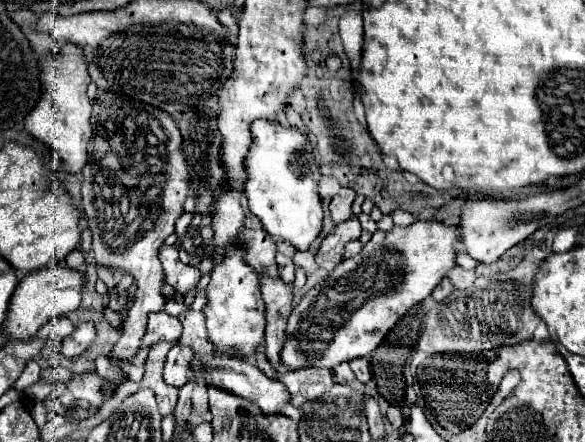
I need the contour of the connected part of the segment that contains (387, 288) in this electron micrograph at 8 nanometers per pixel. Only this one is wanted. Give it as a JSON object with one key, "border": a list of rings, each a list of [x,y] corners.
{"border":[[[415,220],[413,224],[403,228],[395,226],[391,232],[377,230],[357,256],[343,260],[321,284],[317,284],[299,300],[299,304],[291,312],[287,326],[287,342],[281,352],[283,366],[289,370],[305,366],[333,368],[339,362],[369,356],[383,342],[385,334],[397,324],[397,320],[409,308],[425,300],[435,290],[435,286],[453,268],[457,268],[455,242],[461,242],[459,226],[439,220]]]}

